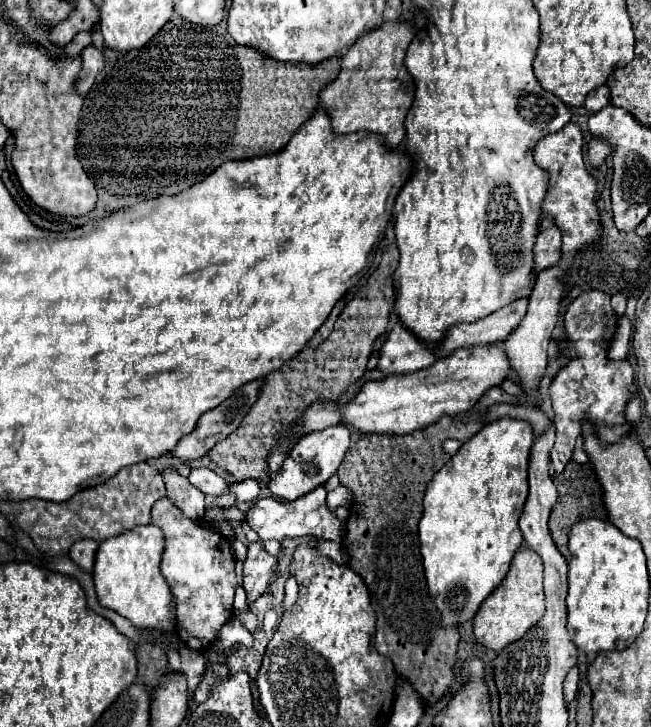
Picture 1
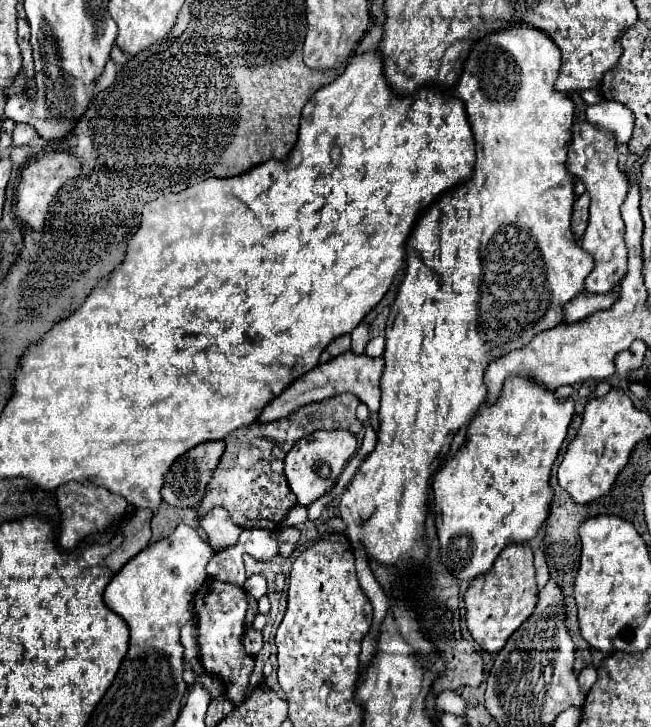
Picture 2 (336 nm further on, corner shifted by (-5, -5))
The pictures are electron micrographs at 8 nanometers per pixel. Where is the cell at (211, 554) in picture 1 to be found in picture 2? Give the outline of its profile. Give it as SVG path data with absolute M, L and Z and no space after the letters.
M208 579L197 595L195 595L195 619L199 627L199 647L201 647L201 661L207 673L221 679L225 685L225 699L233 703L233 707L241 707L249 693L249 675L253 671L253 657L245 653L243 649L243 633L245 633L245 613L247 613L247 593L243 587L237 587L233 583Z

